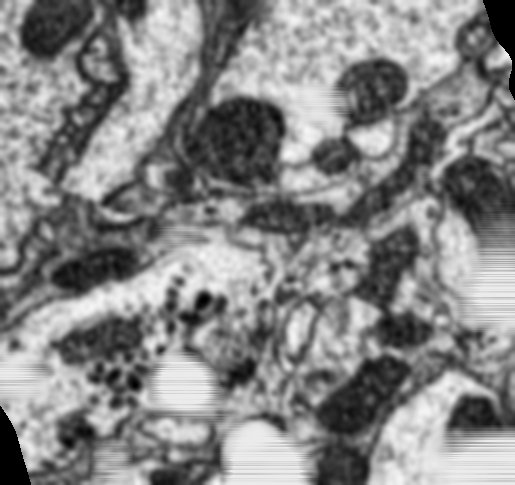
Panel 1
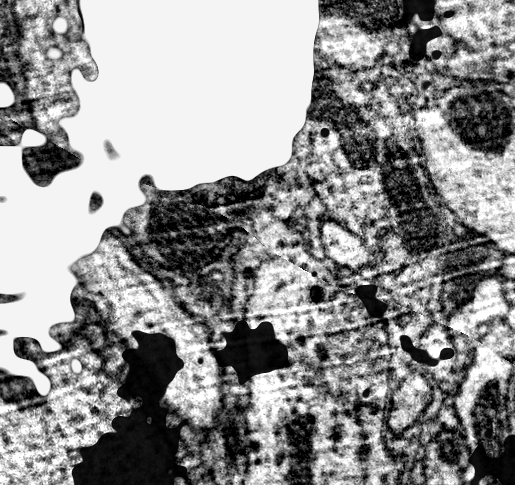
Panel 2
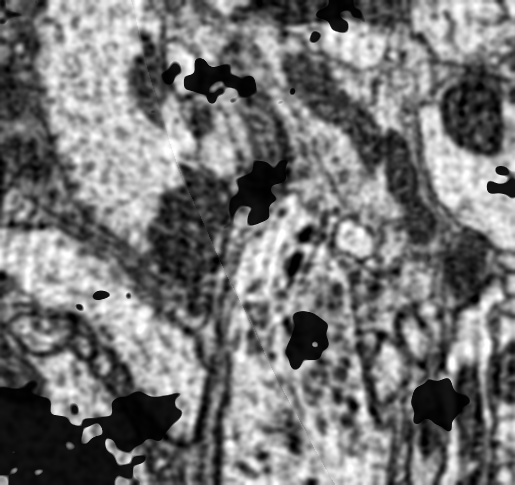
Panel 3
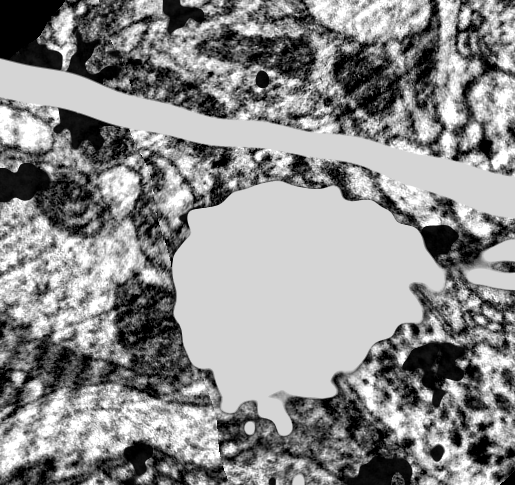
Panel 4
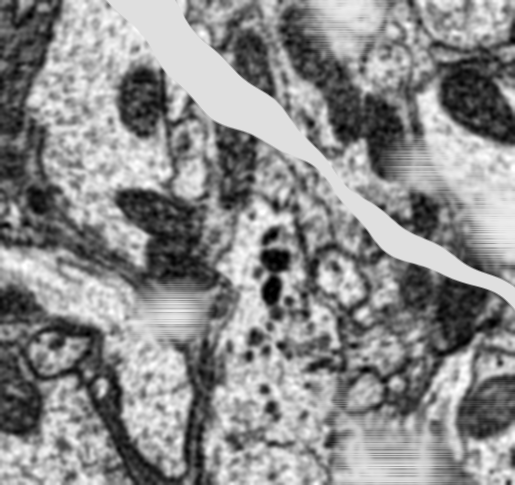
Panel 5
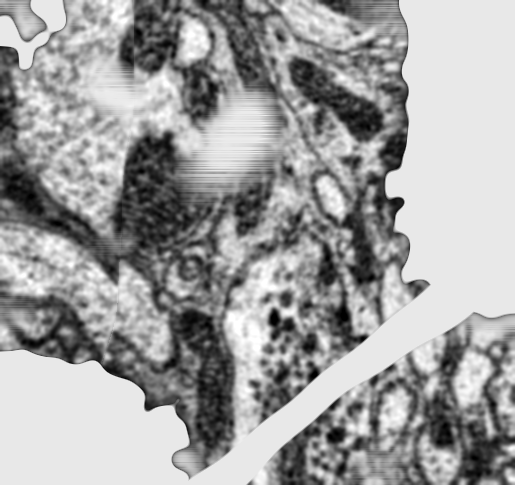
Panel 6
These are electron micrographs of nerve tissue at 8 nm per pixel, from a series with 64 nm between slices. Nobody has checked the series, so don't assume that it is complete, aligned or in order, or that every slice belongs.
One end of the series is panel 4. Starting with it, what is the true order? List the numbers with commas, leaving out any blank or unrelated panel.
4, 6, 1, 2, 3, 5

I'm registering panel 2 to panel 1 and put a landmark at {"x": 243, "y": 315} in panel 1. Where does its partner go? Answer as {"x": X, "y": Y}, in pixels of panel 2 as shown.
{"x": 330, "y": 307}

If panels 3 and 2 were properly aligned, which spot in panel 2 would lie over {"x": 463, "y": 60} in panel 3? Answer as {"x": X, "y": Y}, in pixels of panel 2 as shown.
{"x": 471, "y": 77}

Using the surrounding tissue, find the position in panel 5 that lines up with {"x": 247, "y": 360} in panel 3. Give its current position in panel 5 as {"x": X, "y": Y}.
{"x": 232, "y": 382}

